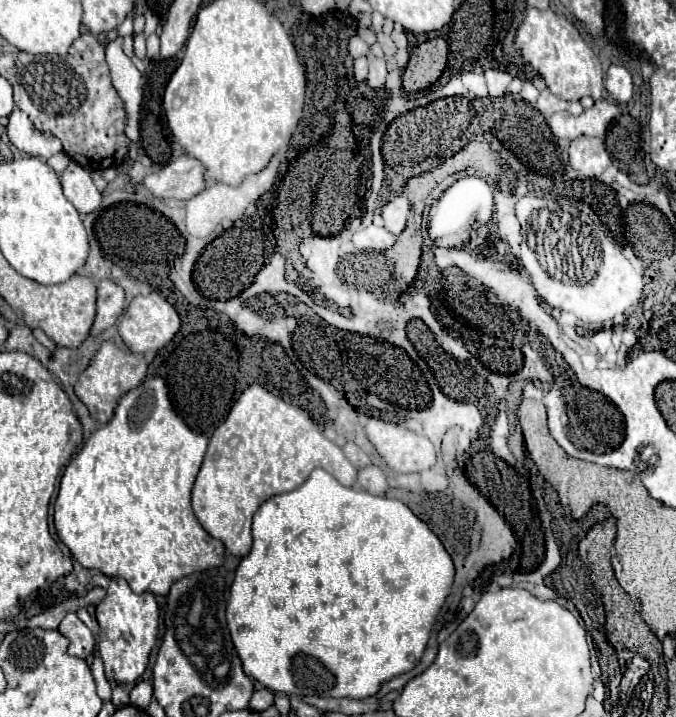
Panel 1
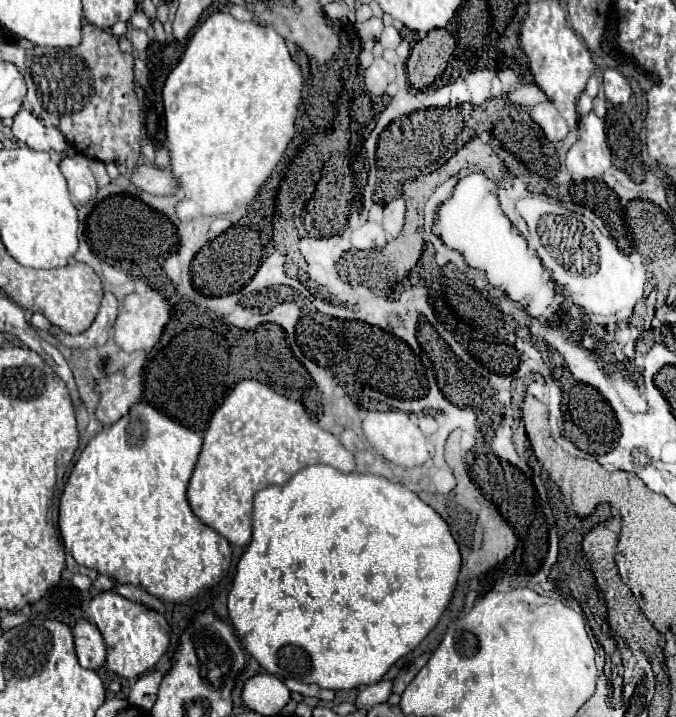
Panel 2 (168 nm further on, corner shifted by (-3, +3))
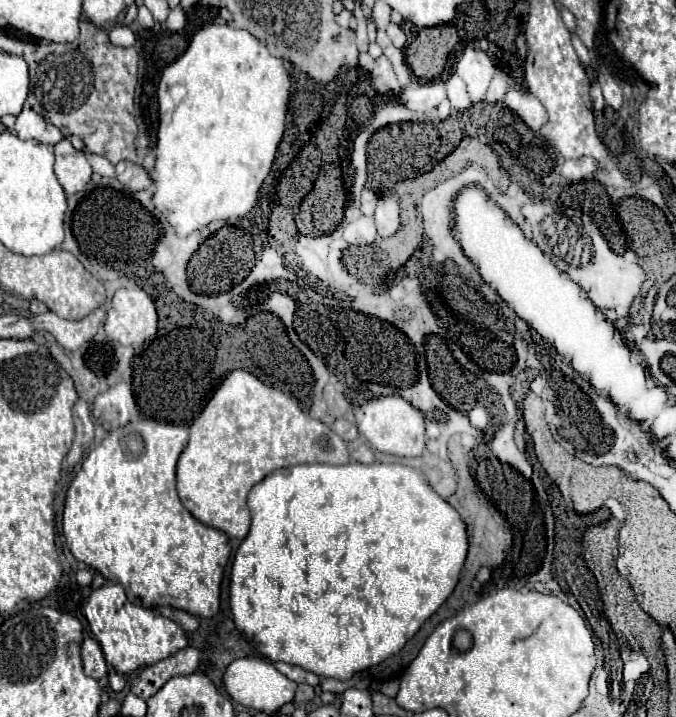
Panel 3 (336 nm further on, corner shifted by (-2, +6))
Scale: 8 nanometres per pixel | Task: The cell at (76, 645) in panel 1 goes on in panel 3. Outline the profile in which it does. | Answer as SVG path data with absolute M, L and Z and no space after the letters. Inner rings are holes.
M90 637L84 639L82 643L82 663L84 663L84 673L94 679L102 679L108 671L100 645Z

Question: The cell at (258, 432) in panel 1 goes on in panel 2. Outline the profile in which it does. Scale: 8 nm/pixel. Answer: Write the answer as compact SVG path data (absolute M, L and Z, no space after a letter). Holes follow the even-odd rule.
M241 380L205 430L203 450L187 488L187 500L195 516L225 536L229 544L247 546L251 542L253 496L269 484L287 482L311 462L355 472L355 456L343 448L337 436L321 430L301 402L277 394L259 380Z

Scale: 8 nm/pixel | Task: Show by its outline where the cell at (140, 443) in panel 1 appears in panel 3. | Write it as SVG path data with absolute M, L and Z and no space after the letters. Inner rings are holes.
M148 417L108 433L72 479L64 505L64 535L72 555L98 569L104 579L120 583L132 603L148 609L168 605L196 617L214 617L220 609L220 583L232 549L224 531L196 521L178 499L176 461L186 443L186 427L156 423Z

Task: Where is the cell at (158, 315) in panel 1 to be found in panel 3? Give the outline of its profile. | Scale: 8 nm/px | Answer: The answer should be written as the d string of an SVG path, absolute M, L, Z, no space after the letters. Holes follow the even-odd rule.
M140 287L118 289L110 301L104 331L122 345L144 343L156 337L158 315L154 301Z

